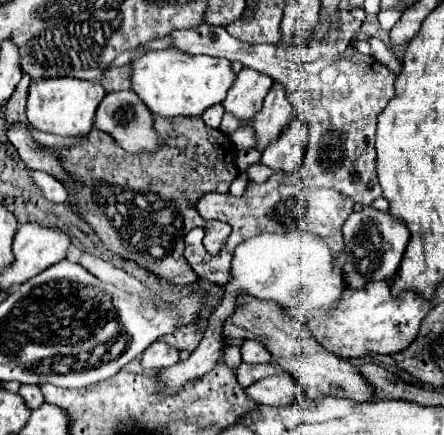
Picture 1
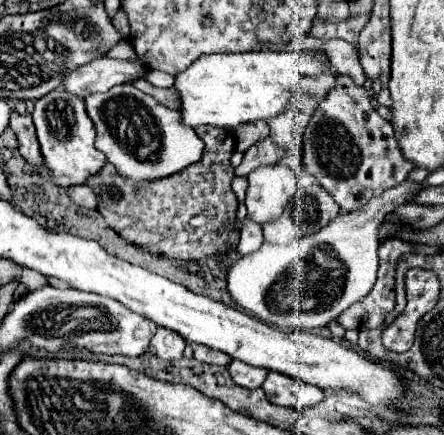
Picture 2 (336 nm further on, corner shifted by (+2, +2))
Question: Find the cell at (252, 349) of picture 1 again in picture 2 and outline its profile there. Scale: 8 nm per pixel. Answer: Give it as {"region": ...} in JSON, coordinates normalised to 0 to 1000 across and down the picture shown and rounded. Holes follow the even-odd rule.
{"region":[[[604,853],[590,894],[604,922],[613,922],[617,931],[662,940],[689,940],[716,931],[730,917],[725,894],[712,894],[707,885],[694,885],[685,876],[667,876],[662,867],[640,867],[640,857],[613,857],[613,853]]]}

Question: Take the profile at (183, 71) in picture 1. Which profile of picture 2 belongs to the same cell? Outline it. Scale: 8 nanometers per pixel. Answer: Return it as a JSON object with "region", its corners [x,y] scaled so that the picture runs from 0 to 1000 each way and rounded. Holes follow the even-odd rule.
{"region":[[[559,117],[559,122],[514,122],[514,126],[455,126],[432,145],[419,163],[401,168],[392,182],[392,205],[405,214],[405,274],[410,287],[446,292],[446,287],[482,287],[532,297],[541,283],[613,274],[631,255],[640,255],[644,228],[658,223],[662,209],[680,209],[707,223],[730,223],[752,200],[752,168],[730,159],[739,145],[734,131],[698,126],[689,117]]]}

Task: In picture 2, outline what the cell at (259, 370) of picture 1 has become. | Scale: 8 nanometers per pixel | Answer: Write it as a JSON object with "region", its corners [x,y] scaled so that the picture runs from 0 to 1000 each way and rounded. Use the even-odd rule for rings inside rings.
{"region":[[[523,830],[514,839],[514,853],[523,857],[523,876],[532,876],[532,885],[545,885],[559,894],[586,890],[604,857],[599,848],[568,848],[563,839],[550,839],[545,830]]]}

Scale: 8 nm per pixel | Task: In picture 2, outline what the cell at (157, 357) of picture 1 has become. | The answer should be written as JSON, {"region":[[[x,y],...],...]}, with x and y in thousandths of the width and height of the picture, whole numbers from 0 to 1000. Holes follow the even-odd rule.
{"region":[[[356,752],[351,770],[347,770],[342,784],[338,784],[338,802],[342,802],[360,825],[374,825],[374,830],[410,825],[414,798],[419,798],[414,775],[405,775],[401,766],[387,766],[383,756],[369,756],[369,752]]]}

